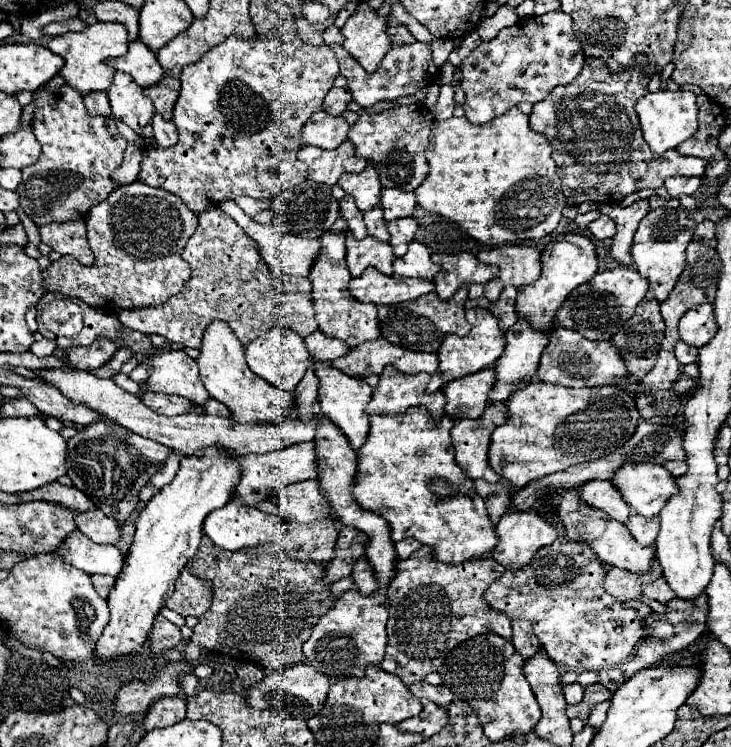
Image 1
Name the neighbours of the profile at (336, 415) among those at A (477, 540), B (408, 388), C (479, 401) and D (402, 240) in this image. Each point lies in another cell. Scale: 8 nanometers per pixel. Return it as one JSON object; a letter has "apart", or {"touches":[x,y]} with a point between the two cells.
{"A":{"touches":[367,434]},"B":{"touches":[368,403]},"C":"apart","D":"apart"}

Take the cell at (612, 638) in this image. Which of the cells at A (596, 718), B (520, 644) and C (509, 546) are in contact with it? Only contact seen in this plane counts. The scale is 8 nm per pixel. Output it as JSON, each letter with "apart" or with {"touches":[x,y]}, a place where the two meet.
{"A":"apart","B":{"touches":[531,628]},"C":{"touches":[533,555]}}

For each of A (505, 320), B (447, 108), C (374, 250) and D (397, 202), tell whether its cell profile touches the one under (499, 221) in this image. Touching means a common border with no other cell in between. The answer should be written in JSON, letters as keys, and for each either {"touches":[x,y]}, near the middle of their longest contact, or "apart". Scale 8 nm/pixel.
{"A":"apart","B":{"touches":[443,119]},"C":"apart","D":{"touches":[415,197]}}

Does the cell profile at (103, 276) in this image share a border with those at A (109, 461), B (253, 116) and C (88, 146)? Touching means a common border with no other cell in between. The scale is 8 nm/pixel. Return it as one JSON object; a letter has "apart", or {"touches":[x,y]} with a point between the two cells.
{"A":"apart","B":{"touches":[170,193]},"C":{"touches":[98,203]}}

